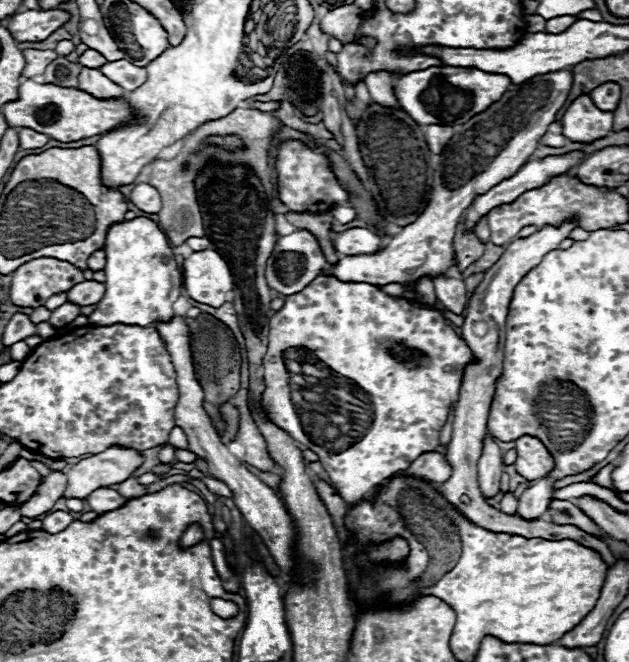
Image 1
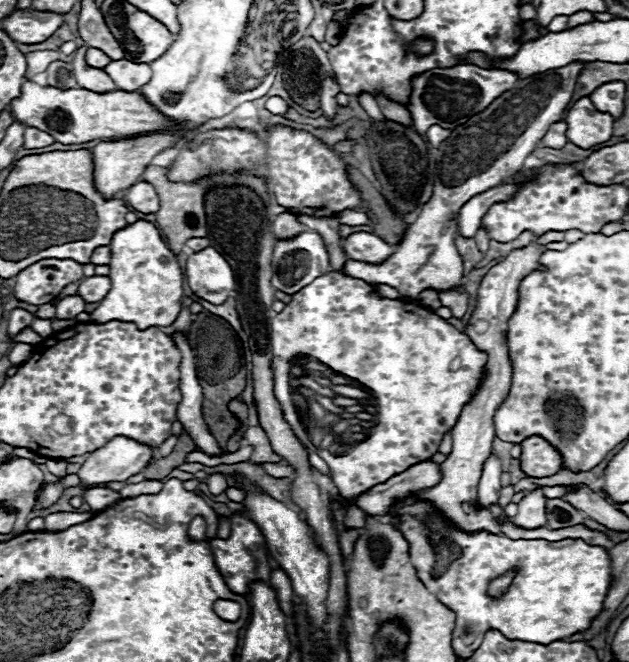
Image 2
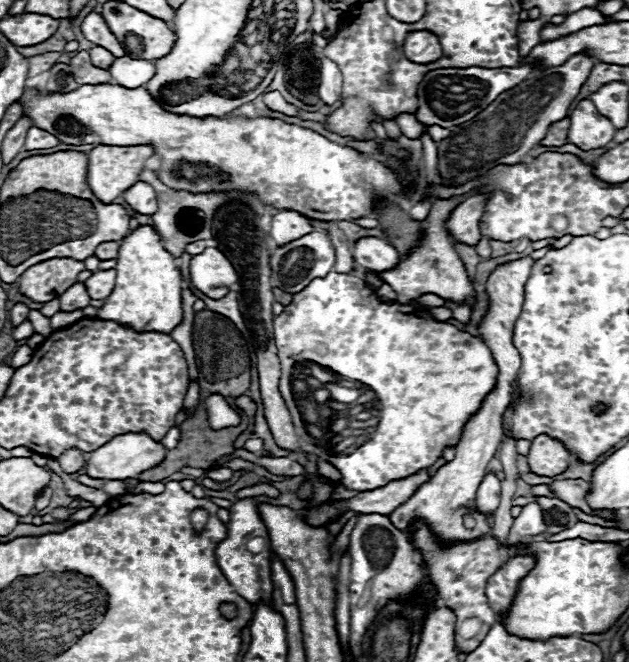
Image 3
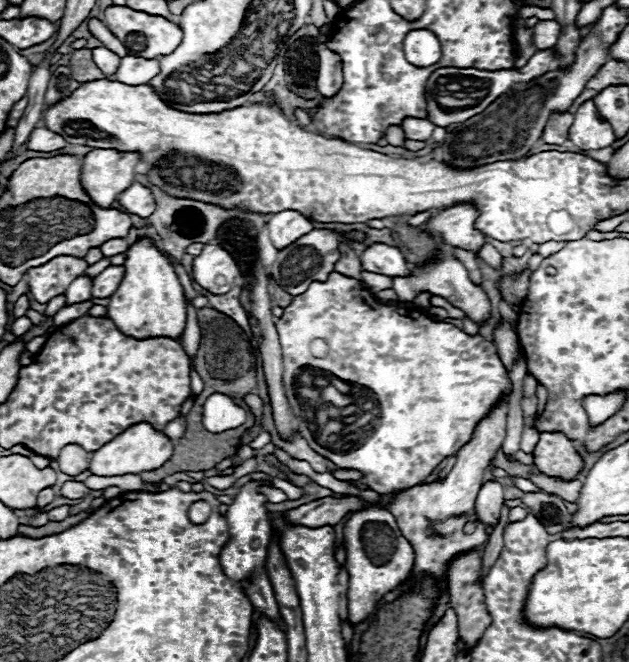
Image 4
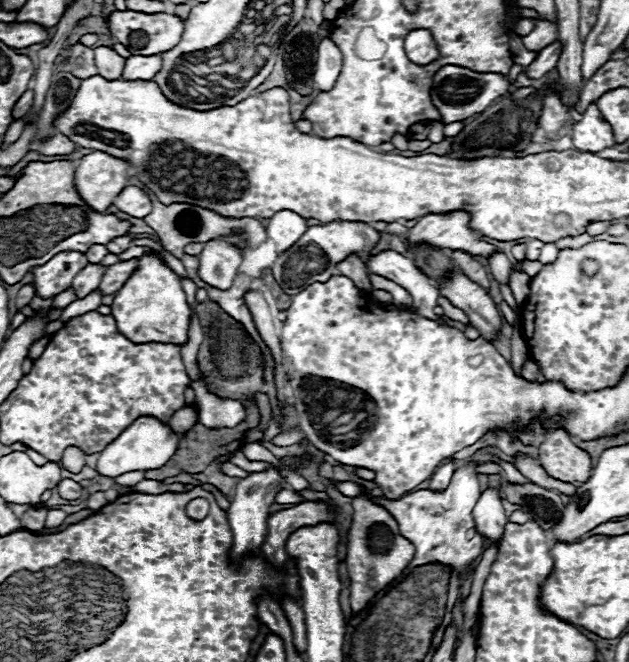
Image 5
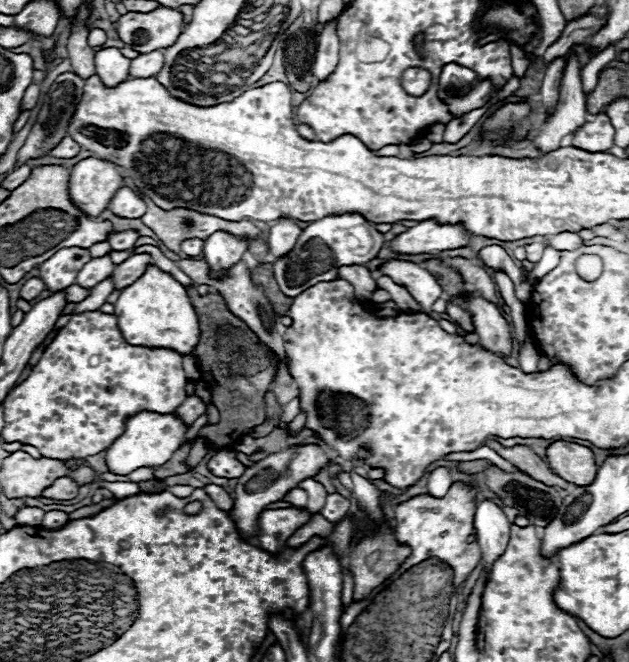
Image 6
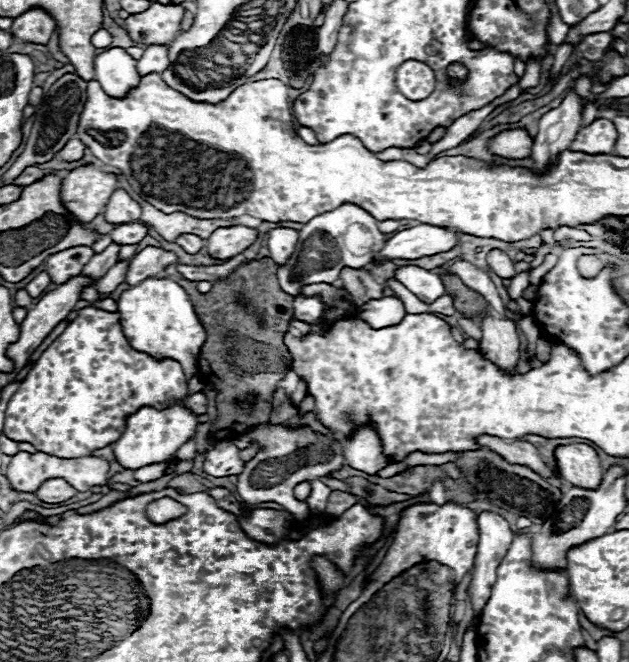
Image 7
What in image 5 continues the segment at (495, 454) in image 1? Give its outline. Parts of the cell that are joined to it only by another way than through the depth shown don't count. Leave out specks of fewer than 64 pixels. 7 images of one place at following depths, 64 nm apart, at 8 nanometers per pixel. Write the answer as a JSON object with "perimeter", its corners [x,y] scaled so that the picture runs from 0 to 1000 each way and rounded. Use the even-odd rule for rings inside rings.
{"perimeter":[[[792,740],[766,743],[757,767],[754,767],[754,792],[757,801],[766,807],[773,822],[795,819],[801,810],[801,795],[808,782],[798,767],[798,752]]]}

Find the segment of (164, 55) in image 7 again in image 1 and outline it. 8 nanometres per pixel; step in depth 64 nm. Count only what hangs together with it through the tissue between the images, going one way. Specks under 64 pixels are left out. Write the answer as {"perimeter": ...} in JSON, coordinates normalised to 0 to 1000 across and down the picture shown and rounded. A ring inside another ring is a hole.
{"perimeter":[[[184,91],[184,94],[169,94],[159,109],[165,115],[175,115],[175,121],[181,121],[181,127],[194,130],[197,136],[216,136],[219,130],[226,130],[235,118],[232,103],[213,100],[203,91]]]}

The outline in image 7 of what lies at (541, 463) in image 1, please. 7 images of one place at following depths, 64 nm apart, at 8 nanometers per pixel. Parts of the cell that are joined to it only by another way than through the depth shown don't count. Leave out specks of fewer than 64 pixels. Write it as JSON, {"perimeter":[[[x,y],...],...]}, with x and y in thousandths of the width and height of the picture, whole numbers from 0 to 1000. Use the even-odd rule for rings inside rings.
{"perimeter":[[[903,671],[884,677],[890,719],[919,737],[948,740],[957,728],[960,710],[948,680],[935,671]]]}

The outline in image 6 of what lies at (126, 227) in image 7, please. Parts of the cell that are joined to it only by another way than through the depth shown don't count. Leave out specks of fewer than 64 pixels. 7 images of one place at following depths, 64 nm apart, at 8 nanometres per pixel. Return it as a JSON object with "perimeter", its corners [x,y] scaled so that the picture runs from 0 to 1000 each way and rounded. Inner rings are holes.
{"perimeter":[[[194,347],[194,350],[178,350],[172,356],[172,366],[178,378],[210,378],[219,360],[223,360],[219,347]]]}

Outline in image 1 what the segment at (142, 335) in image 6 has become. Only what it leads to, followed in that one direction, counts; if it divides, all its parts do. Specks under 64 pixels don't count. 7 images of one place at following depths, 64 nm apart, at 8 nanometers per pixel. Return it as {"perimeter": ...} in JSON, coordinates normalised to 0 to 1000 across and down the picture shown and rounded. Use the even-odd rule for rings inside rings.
{"perimeter":[[[235,329],[181,338],[169,353],[169,444],[140,477],[143,489],[219,489],[267,486],[277,480],[277,453],[289,438],[289,411],[264,353]]]}

